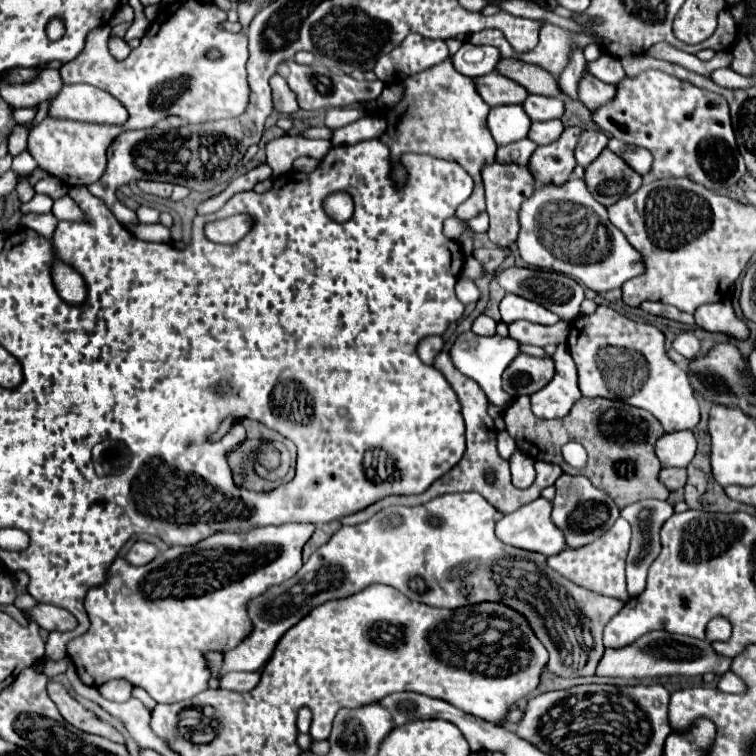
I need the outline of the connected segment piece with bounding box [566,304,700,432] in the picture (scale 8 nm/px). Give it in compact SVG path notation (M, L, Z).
M598 306L596 312L592 314L580 314L570 322L570 334L568 334L568 350L576 362L578 368L578 386L582 396L586 398L610 398L610 400L620 400L624 404L642 408L652 412L662 428L666 432L676 432L676 430L692 430L700 422L700 408L694 398L694 390L688 382L688 372L674 364L664 348L664 334L644 322L634 322L610 306Z

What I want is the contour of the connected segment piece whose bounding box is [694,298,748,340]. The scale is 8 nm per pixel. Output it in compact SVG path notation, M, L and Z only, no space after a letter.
M720 300L720 302L714 302L714 304L704 304L700 306L696 312L696 324L704 330L710 330L710 332L724 332L736 340L744 340L748 338L748 328L742 320L738 320L734 316L734 310L732 310L732 304L730 300Z

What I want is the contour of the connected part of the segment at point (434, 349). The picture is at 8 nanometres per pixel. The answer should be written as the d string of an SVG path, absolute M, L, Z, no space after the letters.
M426 336L424 340L418 342L418 356L426 362L426 364L432 364L434 356L442 350L442 344L444 340L440 336Z

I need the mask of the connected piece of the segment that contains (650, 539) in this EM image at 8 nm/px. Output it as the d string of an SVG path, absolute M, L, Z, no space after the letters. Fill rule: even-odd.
M640 500L620 510L620 516L626 518L632 526L632 544L626 564L654 562L654 558L660 554L658 532L672 514L672 506L662 500Z

